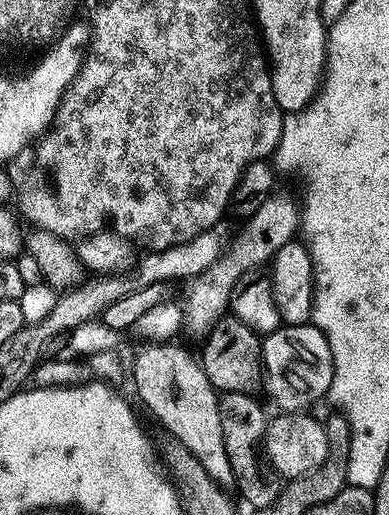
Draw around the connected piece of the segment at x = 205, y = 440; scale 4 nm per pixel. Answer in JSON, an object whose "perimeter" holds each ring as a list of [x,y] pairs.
{"perimeter":[[[170,340],[151,341],[139,348],[134,358],[134,386],[138,389],[138,398],[162,421],[163,428],[174,437],[171,439],[177,445],[188,448],[188,452],[200,460],[200,468],[204,468],[212,480],[220,484],[233,483],[232,464],[228,464],[228,452],[224,452],[224,432],[220,429],[219,391],[208,380],[201,361],[195,355],[193,358],[184,347],[174,344]]]}

